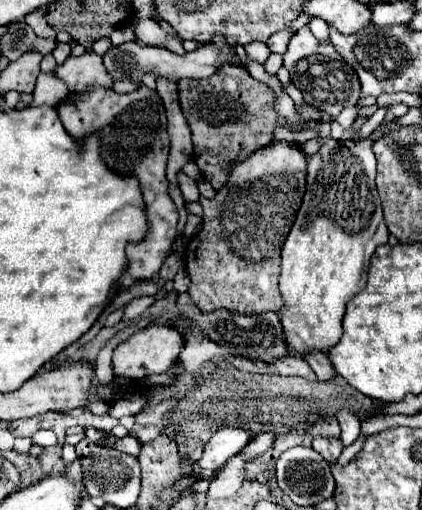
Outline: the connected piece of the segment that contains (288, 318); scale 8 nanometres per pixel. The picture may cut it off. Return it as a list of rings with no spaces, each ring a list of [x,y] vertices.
[[[317,139],[321,141],[321,149],[307,159],[307,193],[303,195],[297,219],[281,249],[279,289],[285,303],[279,311],[279,317],[287,345],[291,347],[291,351],[297,351],[299,355],[305,355],[315,349],[327,353],[327,349],[341,339],[341,319],[345,315],[345,305],[353,295],[357,295],[365,287],[369,259],[379,245],[387,243],[389,237],[375,187],[377,161],[371,151],[371,139]]]

